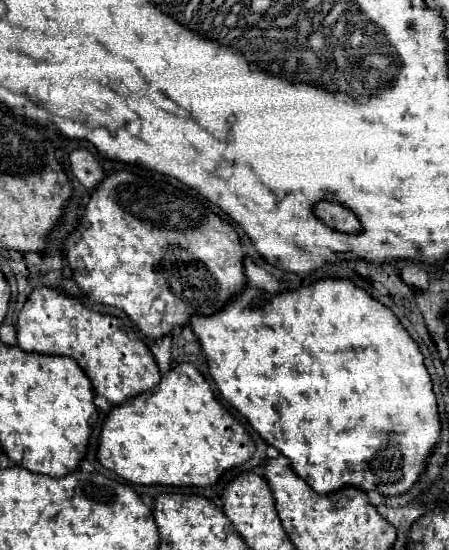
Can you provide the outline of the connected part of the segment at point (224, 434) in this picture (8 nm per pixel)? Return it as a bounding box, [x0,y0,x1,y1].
[98,362,254,486]

